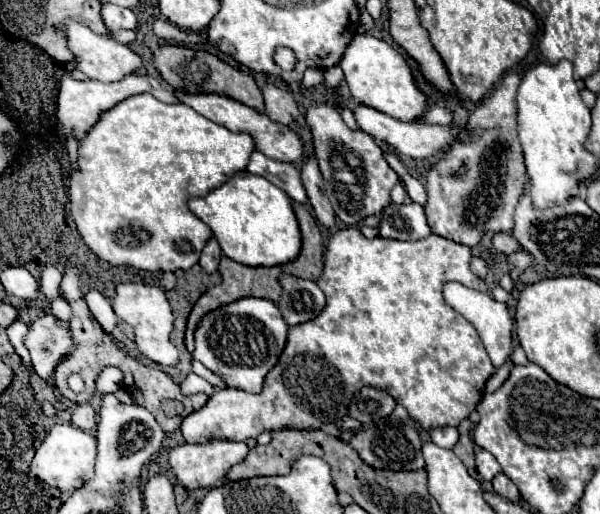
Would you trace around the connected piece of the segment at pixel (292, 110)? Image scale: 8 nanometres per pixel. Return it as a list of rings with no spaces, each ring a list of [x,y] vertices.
[[[265,84],[263,96],[265,96],[265,114],[271,120],[283,122],[285,126],[291,126],[295,122],[295,118],[299,116],[299,110],[293,96],[287,90],[281,90],[273,84]]]

